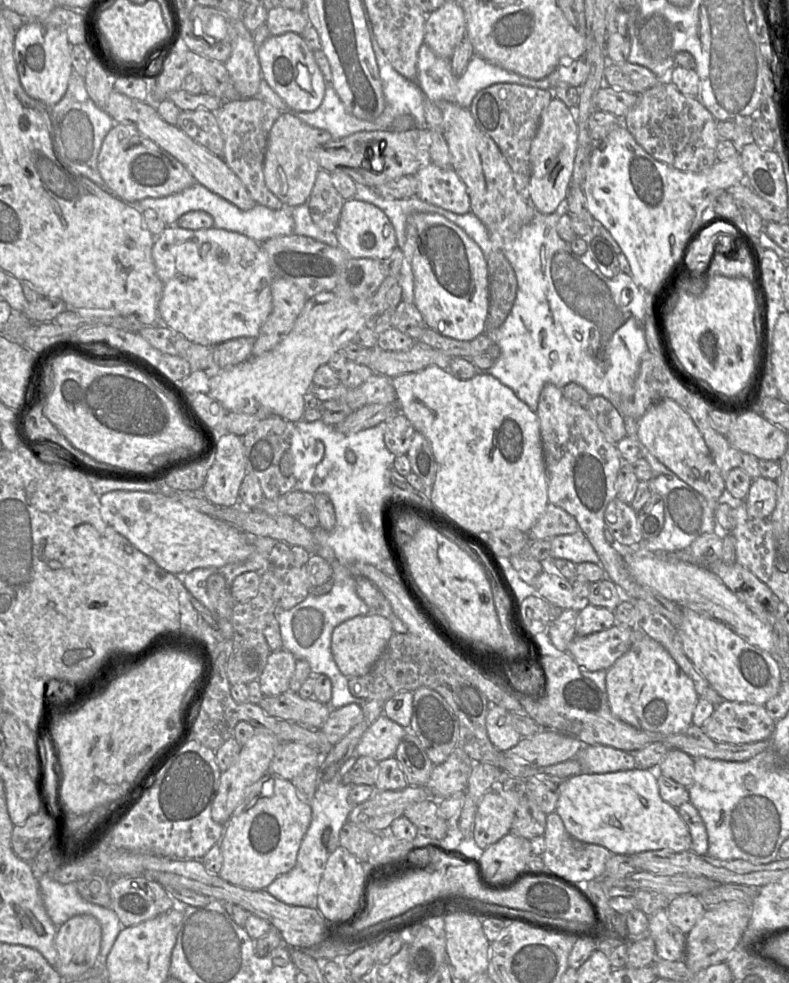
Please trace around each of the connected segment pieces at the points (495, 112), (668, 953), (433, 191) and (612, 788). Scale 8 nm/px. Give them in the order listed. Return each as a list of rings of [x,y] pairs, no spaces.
[[[497,83],[479,91],[469,107],[478,128],[490,137],[509,164],[514,186],[523,199],[529,200],[531,178],[530,147],[536,135],[543,109],[553,99],[551,90],[518,84]]]
[[[667,909],[659,910],[649,917],[648,934],[655,942],[657,960],[684,960],[686,935],[671,924]]]
[[[430,163],[420,169],[415,177],[418,181],[417,198],[456,214],[470,212],[470,199],[466,187],[452,168],[441,168]]]
[[[648,769],[571,776],[559,786],[555,812],[572,837],[603,846],[612,854],[630,856],[654,850],[691,850],[687,825],[677,809],[661,799],[657,778]]]

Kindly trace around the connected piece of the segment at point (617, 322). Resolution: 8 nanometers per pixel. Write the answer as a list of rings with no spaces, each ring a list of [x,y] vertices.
[[[564,205],[551,214],[535,211],[533,220],[521,228],[512,244],[505,246],[504,255],[517,279],[517,295],[504,323],[485,331],[500,347],[499,357],[489,369],[476,367],[476,374],[489,374],[497,378],[535,413],[546,384],[563,389],[571,382],[582,386],[591,397],[606,398],[620,412],[620,405],[631,402],[633,398],[641,356],[648,350],[645,298],[632,276],[620,272],[613,278],[607,278],[598,269],[589,250],[583,255],[572,251],[570,244],[556,230],[556,224],[564,212]]]

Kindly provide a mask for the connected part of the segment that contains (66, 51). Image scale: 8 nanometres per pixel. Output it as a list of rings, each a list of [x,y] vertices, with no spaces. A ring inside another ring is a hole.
[[[33,21],[16,30],[14,57],[20,83],[28,96],[48,106],[63,98],[72,74],[71,46],[66,33],[54,25]]]

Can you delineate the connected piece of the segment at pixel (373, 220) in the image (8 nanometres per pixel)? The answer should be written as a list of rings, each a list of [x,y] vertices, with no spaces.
[[[356,199],[344,202],[334,234],[339,247],[350,258],[384,260],[397,246],[395,230],[387,215],[373,204]]]

